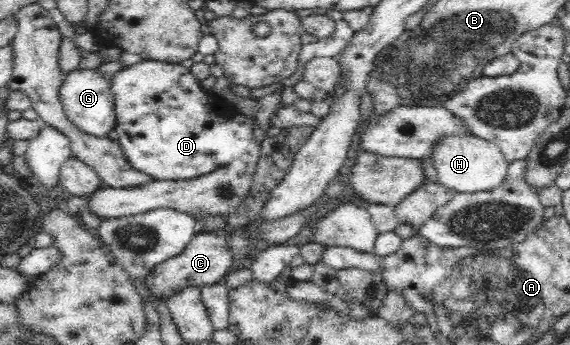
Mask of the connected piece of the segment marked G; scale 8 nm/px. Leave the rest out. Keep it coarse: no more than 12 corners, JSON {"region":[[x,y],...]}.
{"region":[[96,70],[65,75],[65,116],[84,134],[116,126],[110,81]]}

